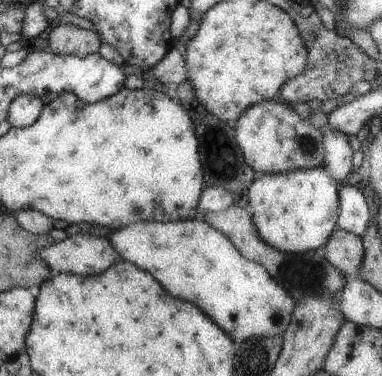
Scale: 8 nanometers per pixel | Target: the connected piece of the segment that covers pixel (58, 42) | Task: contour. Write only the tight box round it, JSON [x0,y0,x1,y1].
[49,25,101,58]

